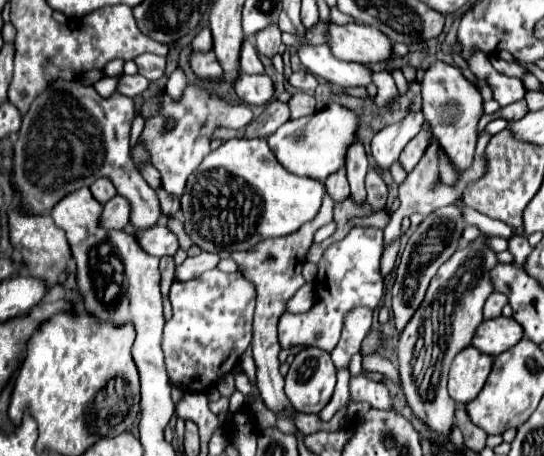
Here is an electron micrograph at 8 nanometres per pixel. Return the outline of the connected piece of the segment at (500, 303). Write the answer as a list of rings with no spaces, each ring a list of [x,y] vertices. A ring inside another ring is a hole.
[[[491,293],[491,297],[487,299],[485,303],[485,309],[483,309],[483,315],[485,319],[493,319],[493,317],[499,317],[501,315],[501,309],[507,305],[507,297],[503,293]]]

